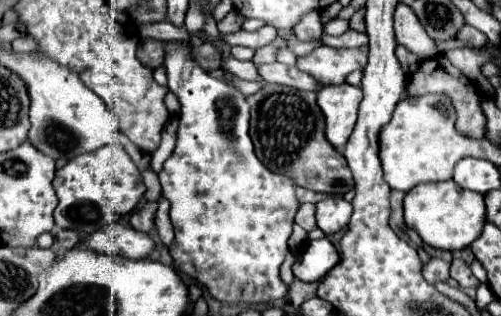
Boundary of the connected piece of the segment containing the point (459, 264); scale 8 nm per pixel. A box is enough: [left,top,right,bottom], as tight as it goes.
[450,259,478,287]

